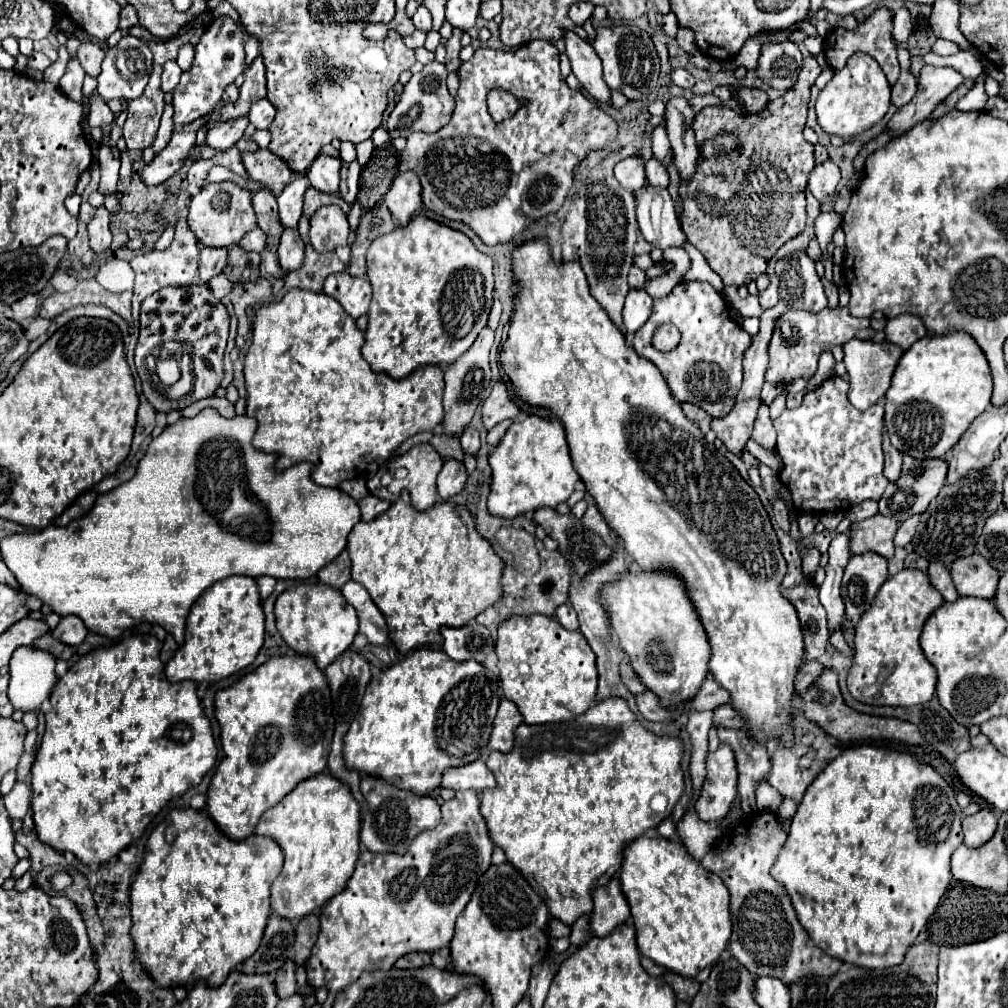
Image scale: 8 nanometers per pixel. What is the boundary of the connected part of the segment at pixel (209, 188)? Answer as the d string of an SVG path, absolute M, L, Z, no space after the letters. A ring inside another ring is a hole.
M232 181L224 183L208 183L202 187L198 195L190 201L188 225L196 233L196 237L208 247L232 247L236 245L248 231L256 227L256 215L252 209L250 191L242 189Z

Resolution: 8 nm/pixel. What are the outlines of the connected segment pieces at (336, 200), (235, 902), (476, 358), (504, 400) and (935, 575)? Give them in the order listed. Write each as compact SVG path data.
M308 187L306 197L304 197L304 215L310 217L322 205L338 205L344 213L350 213L350 205L346 201L342 201L338 195L326 195L314 187Z
M190 807L174 809L168 815L168 819L164 823L160 823L152 831L152 835L148 837L144 859L138 867L136 879L132 881L132 889L130 889L132 929L130 929L130 935L132 935L132 941L134 941L134 961L142 963L146 973L152 973L152 977L158 981L158 985L162 985L166 989L174 989L174 987L188 985L188 983L194 983L194 981L204 981L210 987L222 985L222 981L226 981L230 971L234 971L238 965L242 965L242 961L246 961L246 957L250 957L250 953L254 953L254 949L258 949L258 945L260 945L262 929L266 927L266 921L268 921L268 915L270 915L270 885L278 877L278 873L282 869L282 863L284 863L284 853L276 845L276 841L272 841L270 837L250 835L244 841L232 841L232 839L224 837L218 831L214 821L210 821L210 817L206 817L206 811L196 811L196 809L190 809Z
M482 329L482 333L478 335L478 341L474 341L474 345L462 355L458 357L458 361L454 365L448 365L444 371L444 419L442 419L442 427L444 433L450 437L460 437L462 431L468 427L468 423L474 417L476 407L486 399L486 389L490 387L490 365L488 365L488 353L490 347L494 343L494 335L492 329Z
M498 381L492 387L490 397L482 405L482 425L486 429L492 429L496 423L500 423L504 419L514 419L518 413L520 413L520 409L510 401L506 385L502 381Z
M930 563L928 577L930 577L930 585L942 595L944 601L954 601L954 599L958 597L948 567L944 567L944 565L940 565L940 563Z

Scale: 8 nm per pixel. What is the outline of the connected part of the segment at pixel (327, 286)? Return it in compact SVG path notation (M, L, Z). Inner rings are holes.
M334 273L324 281L324 293L334 297L352 319L368 313L372 287L366 277L352 277L350 273Z

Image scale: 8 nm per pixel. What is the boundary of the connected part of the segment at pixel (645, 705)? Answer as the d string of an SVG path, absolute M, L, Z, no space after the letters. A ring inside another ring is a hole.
M650 691L636 695L636 705L646 721L672 721L676 717L674 713L666 713L664 709L660 709L656 695Z

